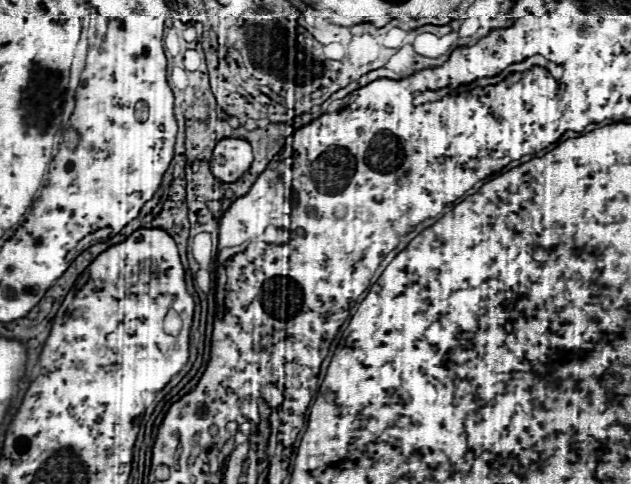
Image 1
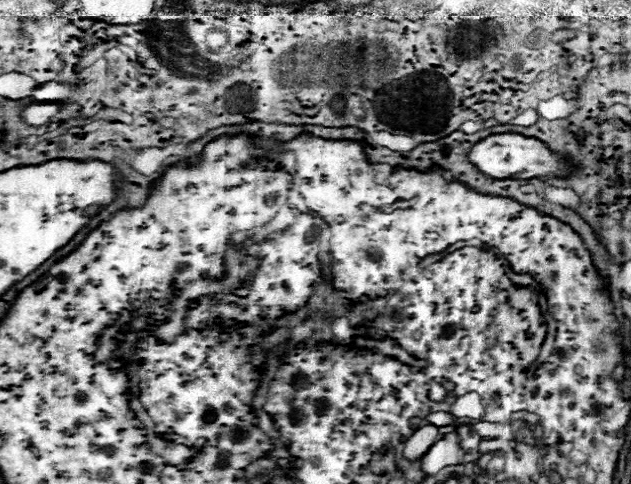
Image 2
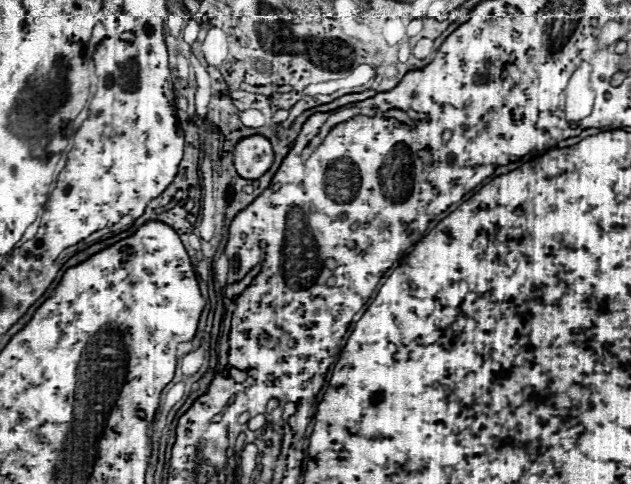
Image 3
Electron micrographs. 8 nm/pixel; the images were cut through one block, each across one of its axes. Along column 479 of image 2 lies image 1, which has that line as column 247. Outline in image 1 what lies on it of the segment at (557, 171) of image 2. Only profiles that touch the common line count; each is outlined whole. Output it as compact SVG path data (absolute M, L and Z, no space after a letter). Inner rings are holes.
M224 138L216 144L210 158L210 172L222 182L234 182L252 164L252 148L246 140Z

